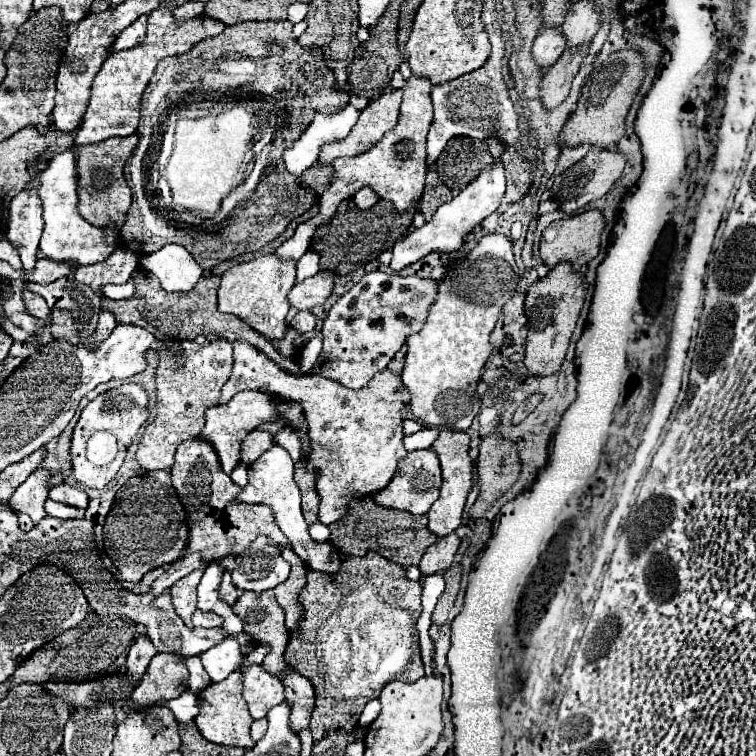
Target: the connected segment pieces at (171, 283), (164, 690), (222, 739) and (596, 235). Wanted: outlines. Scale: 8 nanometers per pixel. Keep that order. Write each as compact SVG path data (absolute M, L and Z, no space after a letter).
M164 245L158 253L142 255L140 267L154 273L166 291L190 291L202 277L194 257L180 245Z
M156 655L138 687L132 691L130 701L136 709L150 709L158 703L170 701L188 691L188 669L182 655Z
M234 671L230 673L224 681L212 683L206 693L200 693L198 697L200 705L200 715L196 717L196 725L200 733L210 741L210 743L222 743L230 745L230 741L252 741L250 737L250 725L252 717L248 713L248 705L242 697L242 673Z
M590 209L590 211L584 211L580 215L566 217L566 219L550 223L542 231L542 239L540 239L540 257L542 257L542 261L548 263L550 269L560 261L568 261L568 263L572 263L572 267L576 271L580 271L582 265L586 265L590 259L594 259L598 255L598 251L600 251L600 233L602 233L604 225L606 225L606 219L604 219L604 213L600 209Z

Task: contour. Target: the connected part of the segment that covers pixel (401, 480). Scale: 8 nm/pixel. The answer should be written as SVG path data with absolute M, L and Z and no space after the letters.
M432 449L412 451L412 453L408 453L406 459L402 459L398 463L396 475L390 481L390 485L386 489L374 493L372 499L382 507L394 507L394 509L410 511L412 515L426 515L430 511L432 503L440 497L440 485L442 485L442 475L440 475L438 455Z

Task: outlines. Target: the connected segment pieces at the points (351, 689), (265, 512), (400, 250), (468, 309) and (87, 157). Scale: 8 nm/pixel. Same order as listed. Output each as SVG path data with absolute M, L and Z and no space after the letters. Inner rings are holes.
M370 551L366 557L342 557L342 569L336 575L308 571L308 583L300 595L304 619L300 623L300 633L290 633L284 661L288 661L292 669L308 677L314 685L316 707L310 719L314 741L322 739L334 729L356 729L362 709L370 699L380 695L388 681L416 681L424 675L416 629L416 621L422 611L422 583L410 581L406 577L406 569L398 563L392 563L374 551Z
M198 437L184 441L178 445L176 463L172 467L172 483L178 491L186 515L190 519L190 539L184 553L202 553L204 561L218 561L230 553L242 553L258 535L268 535L274 545L292 549L288 537L278 529L274 521L274 511L266 505L238 505L232 499L240 493L240 489L232 483L232 479L222 473L218 465L218 455L206 441L198 441Z
M496 161L494 165L486 167L478 179L474 179L468 187L464 187L460 191L458 197L454 197L450 203L444 203L438 207L438 211L434 213L434 217L420 229L412 231L410 235L406 235L402 241L398 241L392 249L394 257L392 257L392 263L390 263L390 269L392 271L402 271L404 267L416 263L416 259L422 259L426 257L428 253L456 253L462 249L464 245L464 237L480 227L480 223L490 215L494 213L498 207L500 207L500 201L506 193L506 177L504 177L504 167L500 161Z
M490 243L490 255L468 255L440 281L438 299L430 307L420 333L408 337L402 383L410 393L416 419L438 427L466 431L480 413L476 395L482 367L492 353L490 333L500 319L502 305L518 291L520 273L510 243Z
M132 133L128 137L114 137L102 143L74 147L78 153L78 187L80 187L78 211L94 227L104 227L110 223L114 227L122 227L126 221L126 211L130 209L132 193L124 179L124 163L134 151L136 143L138 143L138 135Z

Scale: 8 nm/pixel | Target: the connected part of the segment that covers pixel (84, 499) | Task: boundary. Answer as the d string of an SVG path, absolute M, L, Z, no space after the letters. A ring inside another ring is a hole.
M58 483L50 489L50 499L54 501L60 501L60 503L68 503L72 507L78 507L78 509L86 509L88 507L88 495L78 489L76 485L70 485L70 483Z

